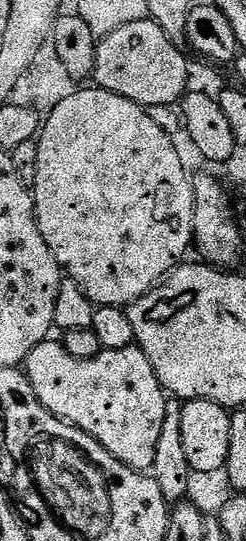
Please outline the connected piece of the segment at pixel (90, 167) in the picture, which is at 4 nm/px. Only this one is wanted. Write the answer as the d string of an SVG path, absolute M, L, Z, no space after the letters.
M97 86L79 87L70 97L64 98L55 108L51 108L41 125L36 137L38 157L36 158L36 178L32 185L34 197L34 213L40 226L40 234L44 234L44 242L48 242L48 250L62 267L63 273L74 281L84 294L96 306L116 306L126 308L134 304L145 292L151 292L156 284L178 267L186 251L191 251L194 239L194 186L191 177L186 177L186 168L182 165L182 156L178 153L175 141L156 122L152 122L149 111L141 108L136 102L124 98L120 94L112 94Z

